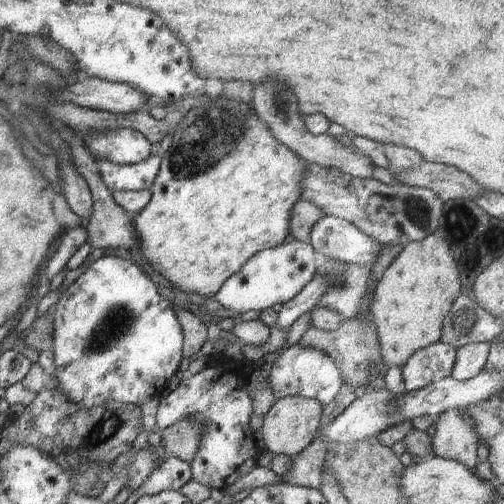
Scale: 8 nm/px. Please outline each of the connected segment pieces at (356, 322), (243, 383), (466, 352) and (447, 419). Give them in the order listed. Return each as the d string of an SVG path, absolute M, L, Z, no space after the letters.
M369 308L364 315L356 319L345 320L338 330L327 332L317 330L314 326L311 326L298 344L300 347L317 349L325 353L338 366L346 385L363 386L368 389L368 375L371 364L372 367L376 367L383 373L387 371L379 352L380 346L375 328L371 322Z
M220 354L216 360L210 359L208 367L202 372L188 380L181 380L175 391L166 392L159 405L157 432L185 417L202 424L199 450L190 463L191 476L210 490L216 488L222 491L232 486L240 476L257 466L257 457L261 454L249 429L252 406L247 394L248 374L249 369L242 368L241 363L236 365Z
M473 343L457 350L457 360L451 377L465 382L484 371L490 346L488 343Z
M459 407L439 415L435 419L436 434L432 438L433 455L453 459L471 471L477 470L479 437L475 423L467 410Z

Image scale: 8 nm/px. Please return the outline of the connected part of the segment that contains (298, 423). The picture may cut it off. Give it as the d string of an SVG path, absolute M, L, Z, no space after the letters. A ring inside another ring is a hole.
M299 395L276 400L264 416L263 426L261 427L266 450L271 451L273 455L288 455L289 457L298 455L316 438L322 412L323 407L316 400L300 397Z

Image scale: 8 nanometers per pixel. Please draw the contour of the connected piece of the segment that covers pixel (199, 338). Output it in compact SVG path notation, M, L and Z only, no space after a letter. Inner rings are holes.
M172 305L183 333L183 358L192 358L207 342L207 326L194 313L177 305Z

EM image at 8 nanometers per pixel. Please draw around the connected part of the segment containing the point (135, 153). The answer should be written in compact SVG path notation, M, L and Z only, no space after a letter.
M130 128L83 137L90 154L98 160L106 157L113 164L134 165L147 160L151 156L151 143Z

